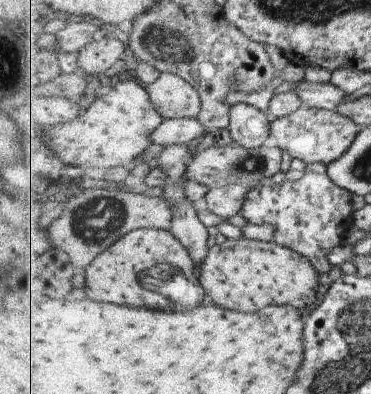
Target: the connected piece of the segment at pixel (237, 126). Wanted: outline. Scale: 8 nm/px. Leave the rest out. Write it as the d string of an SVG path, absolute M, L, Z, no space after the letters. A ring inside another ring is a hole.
M238 103L230 110L231 124L229 131L234 141L247 149L259 149L267 143L271 135L272 118L268 111Z

